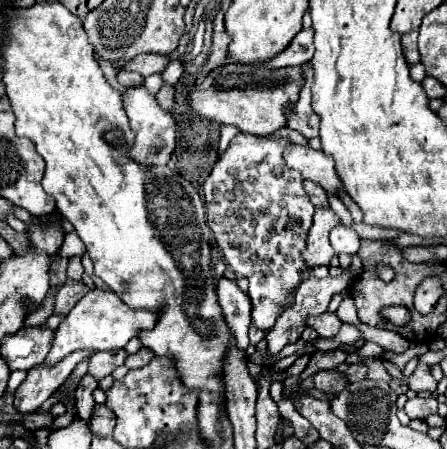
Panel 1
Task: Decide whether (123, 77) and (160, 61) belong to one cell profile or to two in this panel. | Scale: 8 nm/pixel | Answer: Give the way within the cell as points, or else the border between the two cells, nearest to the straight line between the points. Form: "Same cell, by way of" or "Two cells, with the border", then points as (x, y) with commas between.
Two cells, with the border (122, 68), (125, 71), (137, 72), (138, 74), (141, 74), (145, 79)

